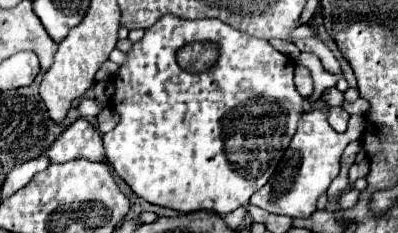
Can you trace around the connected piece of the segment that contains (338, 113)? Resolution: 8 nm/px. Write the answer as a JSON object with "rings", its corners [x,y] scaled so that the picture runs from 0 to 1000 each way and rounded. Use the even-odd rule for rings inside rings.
{"rings":[[[829,459],[829,468],[819,468],[819,511],[824,511],[824,528],[834,536],[834,554],[844,554],[849,571],[869,562],[874,502],[879,502],[879,494],[874,494],[859,459]]]}

